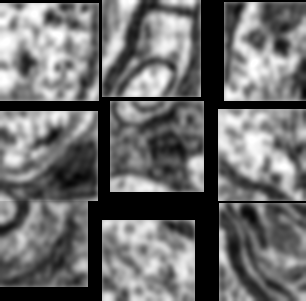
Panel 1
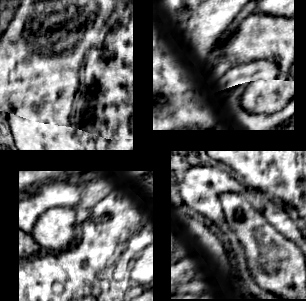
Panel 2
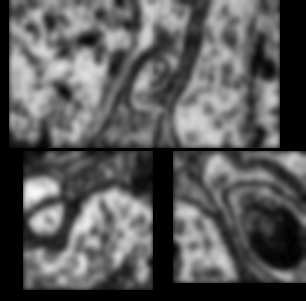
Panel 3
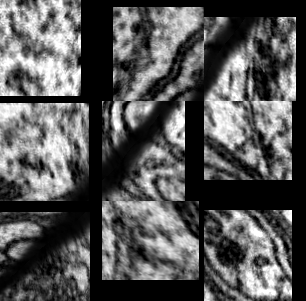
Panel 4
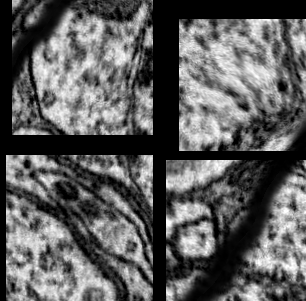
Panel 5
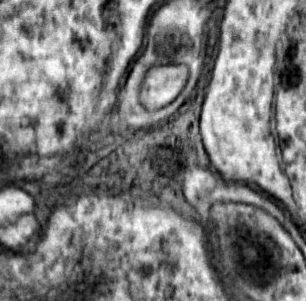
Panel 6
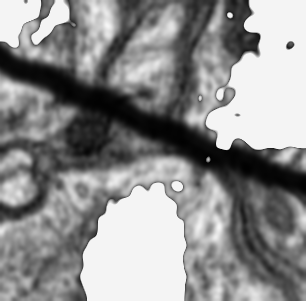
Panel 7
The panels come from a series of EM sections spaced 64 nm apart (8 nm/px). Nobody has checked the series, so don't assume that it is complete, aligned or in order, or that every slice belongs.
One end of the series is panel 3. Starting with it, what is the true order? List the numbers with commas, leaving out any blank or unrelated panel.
3, 6, 4, 1, 7, 2, 5

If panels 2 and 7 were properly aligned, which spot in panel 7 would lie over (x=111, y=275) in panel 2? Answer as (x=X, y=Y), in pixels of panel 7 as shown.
(x=78, y=240)

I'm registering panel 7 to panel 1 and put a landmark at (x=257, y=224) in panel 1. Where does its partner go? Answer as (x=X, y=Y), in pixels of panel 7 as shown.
(x=252, y=190)

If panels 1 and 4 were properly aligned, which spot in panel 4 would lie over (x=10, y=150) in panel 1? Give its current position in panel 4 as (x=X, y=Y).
(x=31, y=180)

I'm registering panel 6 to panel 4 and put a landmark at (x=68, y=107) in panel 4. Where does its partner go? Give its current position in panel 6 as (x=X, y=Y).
(x=65, y=81)

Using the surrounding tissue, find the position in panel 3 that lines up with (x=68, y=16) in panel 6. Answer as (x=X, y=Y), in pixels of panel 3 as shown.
(x=78, y=13)

